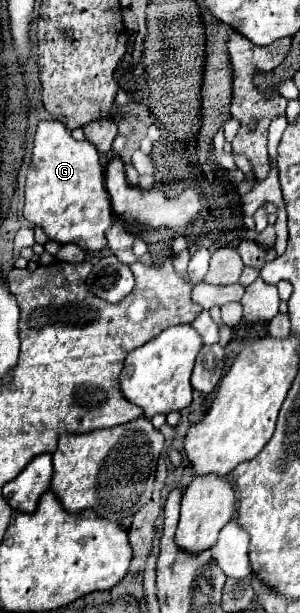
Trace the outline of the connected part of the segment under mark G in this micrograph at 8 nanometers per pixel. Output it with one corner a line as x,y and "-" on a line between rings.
42,120
34,140
34,158
26,178
24,218
40,226
58,244
76,244
82,250
102,250
104,232
114,224
110,196
104,186
104,170
94,144
74,140
60,120

